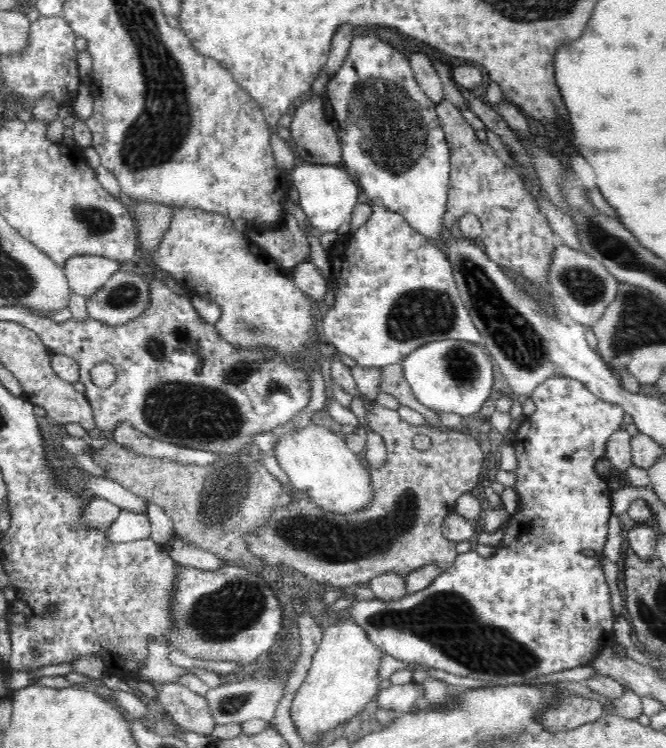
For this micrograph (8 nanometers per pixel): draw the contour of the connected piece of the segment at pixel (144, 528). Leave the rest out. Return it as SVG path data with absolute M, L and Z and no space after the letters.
M121 509L118 518L108 528L107 541L112 544L150 538L150 521L145 514Z

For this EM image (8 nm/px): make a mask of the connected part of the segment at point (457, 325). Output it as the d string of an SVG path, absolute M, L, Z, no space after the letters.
M371 204L371 206L372 213L361 228L354 234L338 236L338 239L332 246L332 250L330 250L330 260L336 262L336 258L338 258L338 262L342 262L342 264L338 264L338 262L331 264L330 278L334 278L336 288L334 289L334 306L332 306L332 310L328 310L328 312L324 314L323 318L324 336L326 336L328 342L334 344L337 352L342 352L346 354L346 356L353 358L358 366L375 366L376 368L382 368L389 364L401 362L403 358L406 355L410 355L412 351L423 347L424 344L434 341L452 339L476 343L482 346L483 337L480 336L480 333L476 330L469 312L464 307L461 296L459 295L459 290L457 289L457 284L453 278L451 264L446 256L444 256L442 247L428 240L422 233L418 233L412 228L412 225L408 224L408 221L400 213L392 212L388 208L384 208L380 205Z

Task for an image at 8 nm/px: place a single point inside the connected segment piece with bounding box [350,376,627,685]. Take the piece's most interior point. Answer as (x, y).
(540, 604)

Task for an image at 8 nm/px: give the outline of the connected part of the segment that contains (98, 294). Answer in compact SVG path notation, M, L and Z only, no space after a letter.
M118 269L87 301L89 317L118 326L136 319L149 304L148 283L132 270Z

